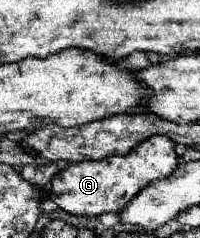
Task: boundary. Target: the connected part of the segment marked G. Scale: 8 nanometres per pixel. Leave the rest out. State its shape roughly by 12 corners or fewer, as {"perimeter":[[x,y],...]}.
{"perimeter":[[152,135],[128,155],[72,163],[48,197],[66,213],[122,211],[178,165]]}

